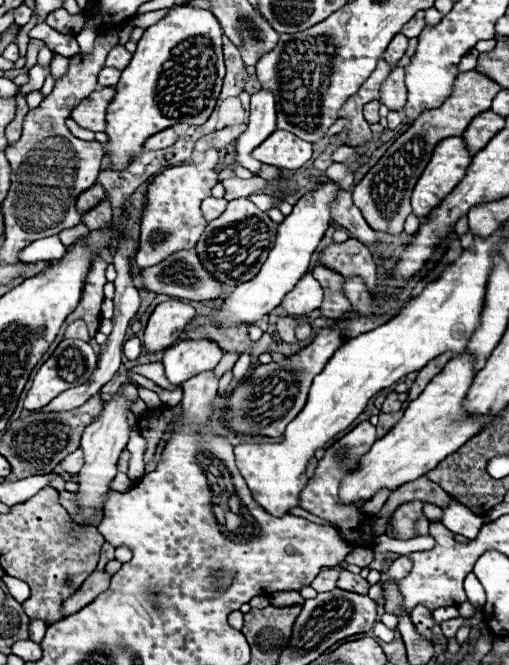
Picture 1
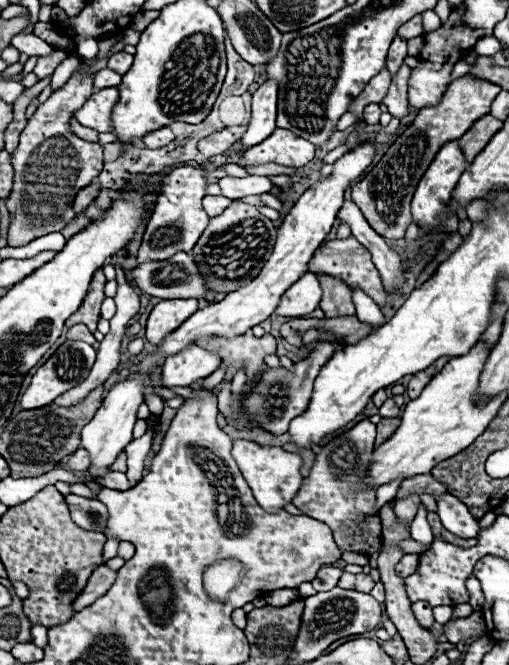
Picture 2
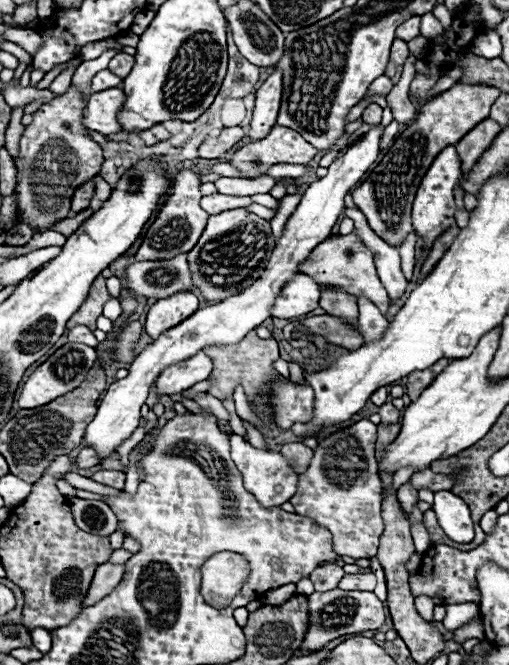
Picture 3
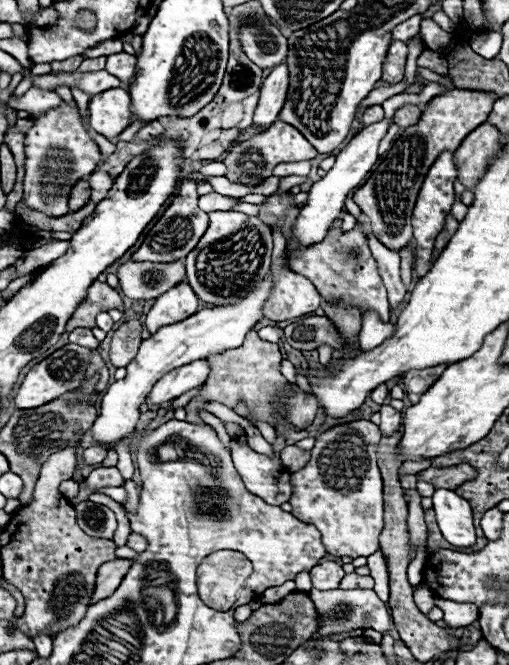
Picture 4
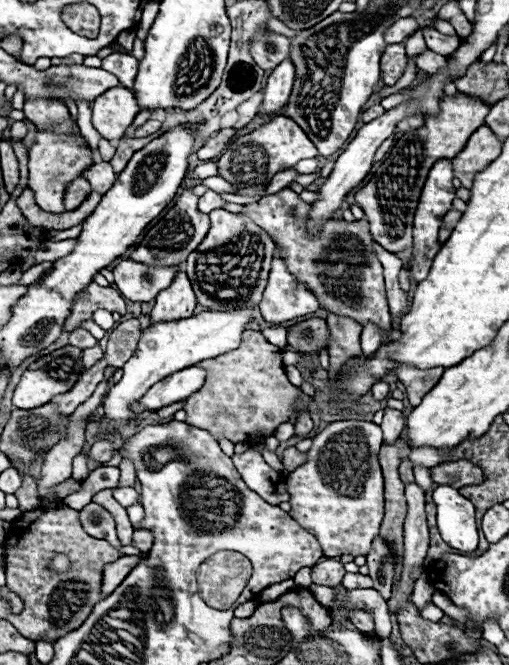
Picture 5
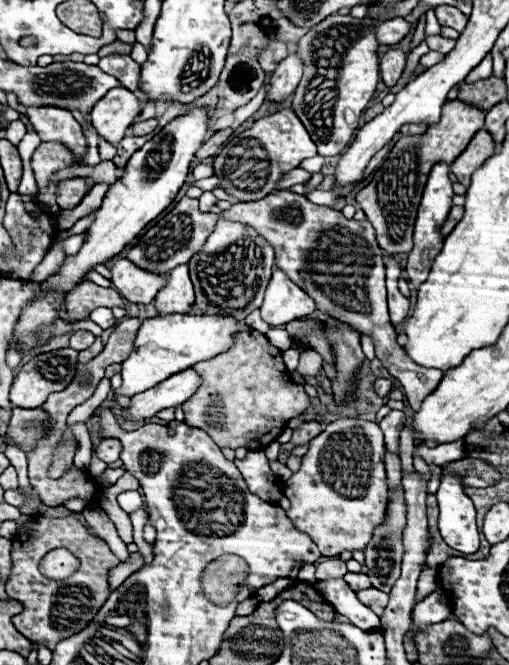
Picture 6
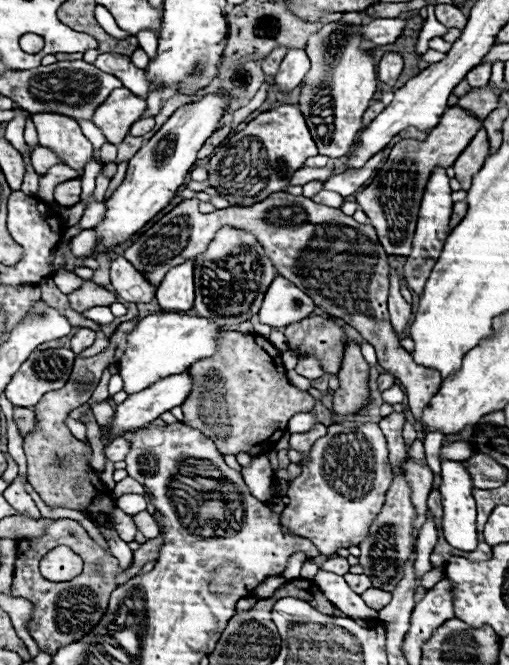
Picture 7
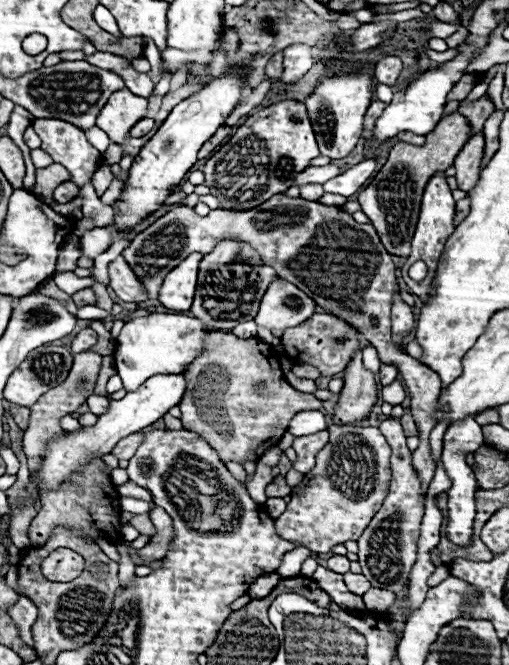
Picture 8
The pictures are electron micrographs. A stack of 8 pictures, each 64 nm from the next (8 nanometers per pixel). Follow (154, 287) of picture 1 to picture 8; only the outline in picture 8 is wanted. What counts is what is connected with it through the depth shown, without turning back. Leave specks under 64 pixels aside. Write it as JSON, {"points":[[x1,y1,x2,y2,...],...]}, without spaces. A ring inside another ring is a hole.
{"points":[[118,256,108,264,108,276,110,276,110,288,116,292,116,296,124,302,144,302,148,296,144,292,144,286,136,280,132,268,128,262]]}

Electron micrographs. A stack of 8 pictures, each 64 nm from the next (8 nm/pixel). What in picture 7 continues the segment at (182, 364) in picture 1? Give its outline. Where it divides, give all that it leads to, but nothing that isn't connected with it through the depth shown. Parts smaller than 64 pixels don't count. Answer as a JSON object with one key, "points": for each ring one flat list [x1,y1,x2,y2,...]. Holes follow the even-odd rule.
{"points":[[182,372,182,374,172,374,172,376,166,376,166,378,160,378,154,384,150,384,148,388,144,388,136,394,128,394,128,398,122,404,116,406,112,422,106,428,100,428,102,442,108,444,110,440,122,436,124,432,134,432,138,428,146,428,150,422,160,418,160,414,172,410,174,406,180,406,186,400,190,390,192,390,192,378,188,376,188,372]]}

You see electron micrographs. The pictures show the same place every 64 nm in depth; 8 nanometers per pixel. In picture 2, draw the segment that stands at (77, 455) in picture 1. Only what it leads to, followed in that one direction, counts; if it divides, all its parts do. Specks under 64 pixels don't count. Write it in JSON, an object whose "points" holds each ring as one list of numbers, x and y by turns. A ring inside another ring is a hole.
{"points":[[78,448,78,450,70,456,70,460,66,462,66,466,68,466,70,470,74,470,74,472,86,470,86,468,90,466,90,456,88,456,88,452,84,452,84,448]]}

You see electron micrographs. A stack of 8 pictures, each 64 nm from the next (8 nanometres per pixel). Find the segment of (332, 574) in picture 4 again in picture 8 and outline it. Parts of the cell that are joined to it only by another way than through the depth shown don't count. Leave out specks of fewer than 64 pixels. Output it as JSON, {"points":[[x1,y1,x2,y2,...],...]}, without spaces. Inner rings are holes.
{"points":[[332,556,328,562,326,562,326,568,332,570,332,572,338,572,338,574,344,574,350,570,350,560,346,556]]}

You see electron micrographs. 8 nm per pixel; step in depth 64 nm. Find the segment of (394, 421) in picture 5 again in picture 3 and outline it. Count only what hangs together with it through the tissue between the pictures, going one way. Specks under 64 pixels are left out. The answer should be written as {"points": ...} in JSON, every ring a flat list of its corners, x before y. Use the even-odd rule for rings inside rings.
{"points":[[390,402,382,404,378,414,382,416,382,424,396,424,396,422,400,420,400,410,396,410,396,408,394,408]]}

